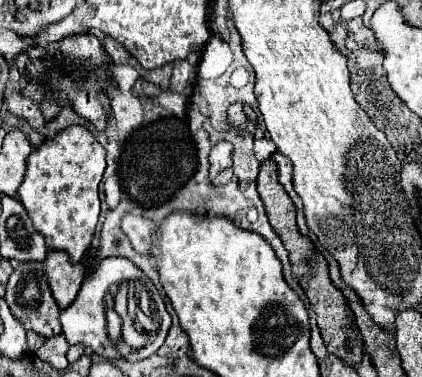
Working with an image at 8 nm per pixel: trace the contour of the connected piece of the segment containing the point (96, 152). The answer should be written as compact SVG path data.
M69 126L51 140L45 140L27 158L19 200L25 206L37 232L45 236L49 250L63 250L73 264L81 262L95 234L101 201L97 186L105 172L105 148L83 126Z

